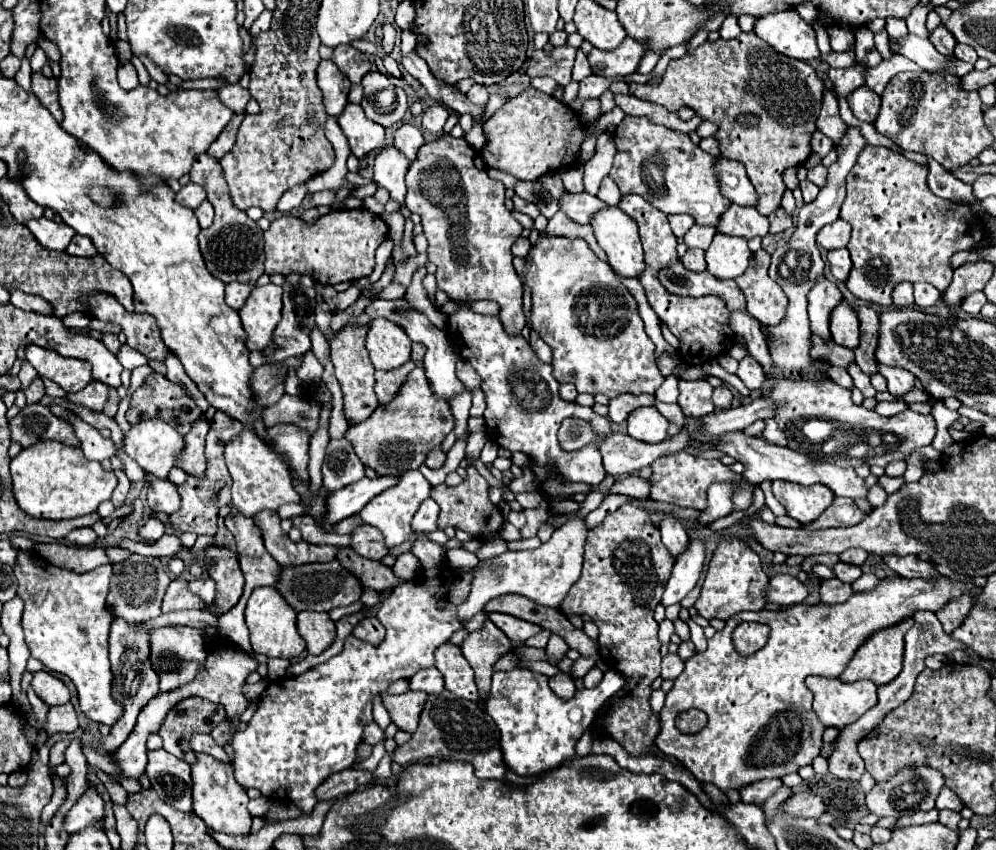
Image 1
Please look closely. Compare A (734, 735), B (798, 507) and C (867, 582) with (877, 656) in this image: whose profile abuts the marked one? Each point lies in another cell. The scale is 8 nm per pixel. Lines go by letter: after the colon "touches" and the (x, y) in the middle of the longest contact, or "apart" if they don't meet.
A: touches (868, 639)
B: apart
C: apart

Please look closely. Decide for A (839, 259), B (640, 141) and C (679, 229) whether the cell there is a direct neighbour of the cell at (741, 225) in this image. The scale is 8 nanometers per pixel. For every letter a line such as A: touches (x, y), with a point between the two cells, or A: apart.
A: apart
B: touches (721, 214)
C: apart

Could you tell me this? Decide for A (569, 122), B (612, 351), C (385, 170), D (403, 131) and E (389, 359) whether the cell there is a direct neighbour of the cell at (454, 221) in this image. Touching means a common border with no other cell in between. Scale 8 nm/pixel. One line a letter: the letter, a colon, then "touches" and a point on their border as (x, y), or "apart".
A: touches (482, 158)
B: touches (515, 269)
C: touches (405, 183)
D: touches (417, 151)
E: apart

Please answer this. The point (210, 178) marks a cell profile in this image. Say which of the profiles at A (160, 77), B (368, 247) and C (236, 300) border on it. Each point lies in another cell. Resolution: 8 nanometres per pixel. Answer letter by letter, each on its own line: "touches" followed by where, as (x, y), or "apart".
A: apart
B: touches (263, 243)
C: touches (241, 282)

